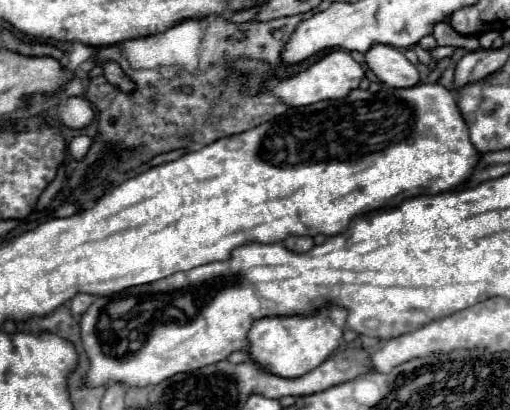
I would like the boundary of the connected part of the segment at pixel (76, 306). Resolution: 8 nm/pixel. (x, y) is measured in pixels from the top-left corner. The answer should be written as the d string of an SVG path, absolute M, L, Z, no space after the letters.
M76 294L76 296L72 298L72 302L70 302L72 314L74 314L74 316L82 316L82 314L88 310L88 306L92 304L92 300L94 300L94 296L90 296L90 294Z

